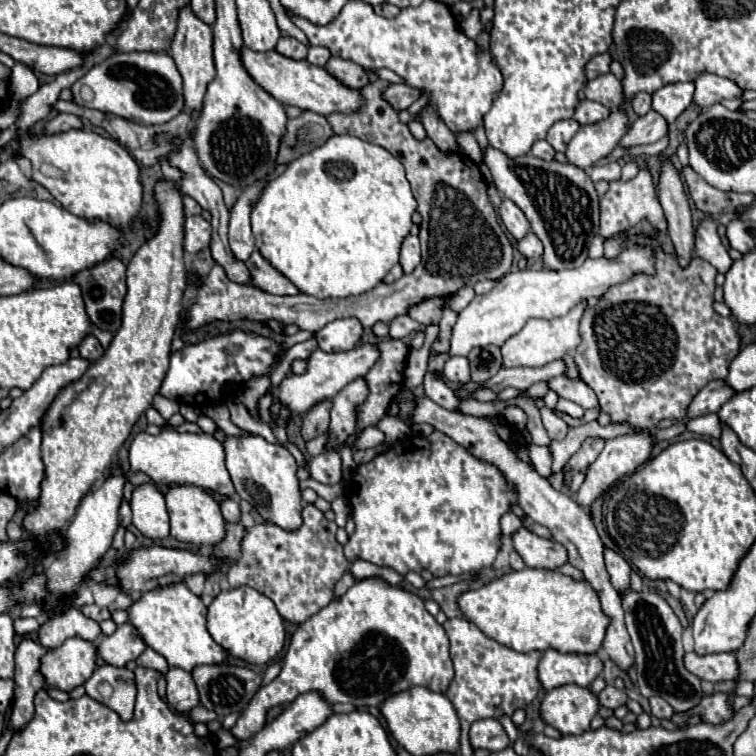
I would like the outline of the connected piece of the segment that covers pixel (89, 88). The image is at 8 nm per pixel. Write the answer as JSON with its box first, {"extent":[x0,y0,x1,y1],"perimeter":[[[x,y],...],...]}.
{"extent":[70,52,184,126],"perimeter":[[[158,52],[114,54],[104,62],[92,66],[72,84],[70,90],[74,102],[79,106],[108,112],[144,126],[168,122],[184,108],[182,76],[174,60]]]}

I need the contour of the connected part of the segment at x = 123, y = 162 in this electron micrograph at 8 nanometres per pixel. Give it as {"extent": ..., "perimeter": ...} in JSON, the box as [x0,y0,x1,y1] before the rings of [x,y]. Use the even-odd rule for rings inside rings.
{"extent":[16,130,142,228],"perimeter":[[[18,130],[16,140],[20,144],[20,154],[32,164],[32,180],[44,186],[64,210],[86,220],[98,218],[118,228],[128,228],[128,224],[138,216],[142,202],[142,184],[138,180],[140,170],[136,160],[116,140],[86,130],[68,130],[58,134]],[[42,162],[48,162],[60,174],[42,174]]]}

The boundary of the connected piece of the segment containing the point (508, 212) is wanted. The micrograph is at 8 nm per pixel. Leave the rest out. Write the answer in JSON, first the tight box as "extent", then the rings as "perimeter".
{"extent":[498,198,530,238],"perimeter":[[[502,198],[502,204],[498,208],[498,214],[506,226],[506,230],[516,238],[524,238],[524,234],[530,230],[530,224],[526,220],[526,216],[522,214],[522,210],[508,198]]]}

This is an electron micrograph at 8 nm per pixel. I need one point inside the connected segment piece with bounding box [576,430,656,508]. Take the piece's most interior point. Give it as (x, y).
(622, 455)

